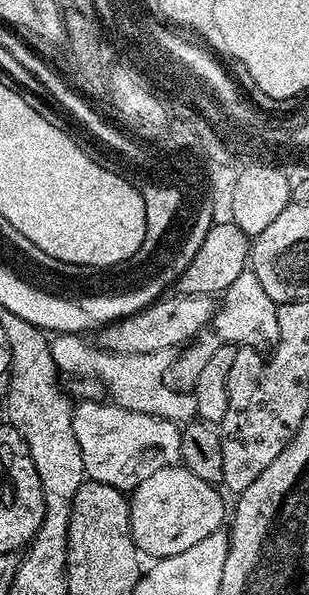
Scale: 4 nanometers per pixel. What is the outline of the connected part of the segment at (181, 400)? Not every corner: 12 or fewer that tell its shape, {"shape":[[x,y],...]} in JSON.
{"shape":[[51,339],[61,375],[104,381],[115,405],[187,424],[196,395],[169,381],[173,355],[114,354]]}

